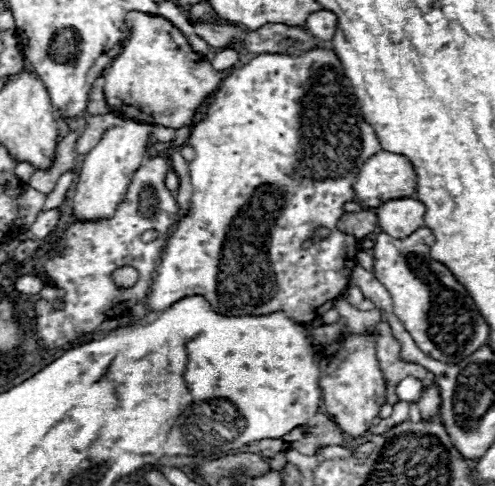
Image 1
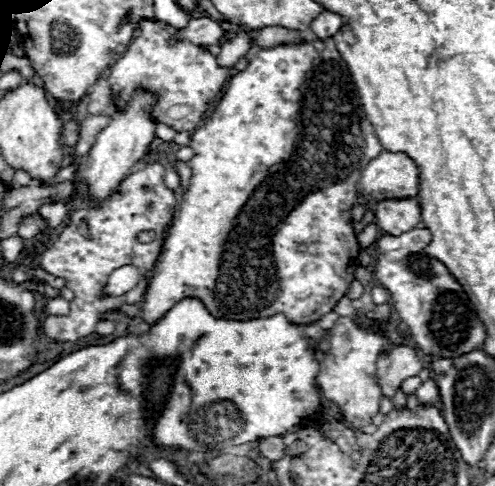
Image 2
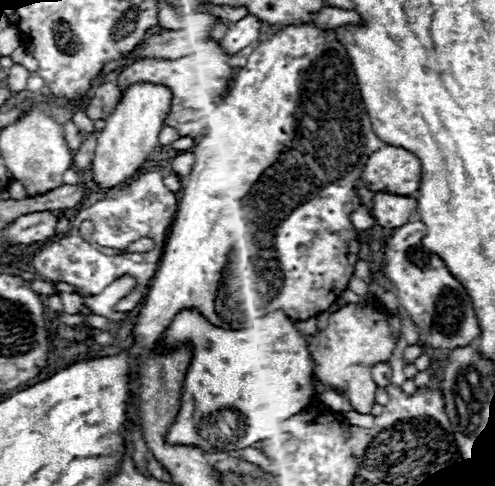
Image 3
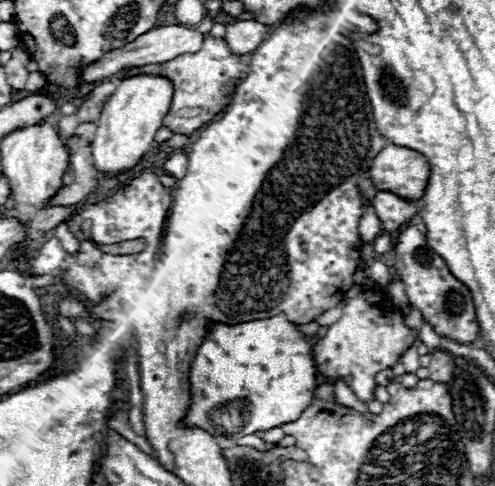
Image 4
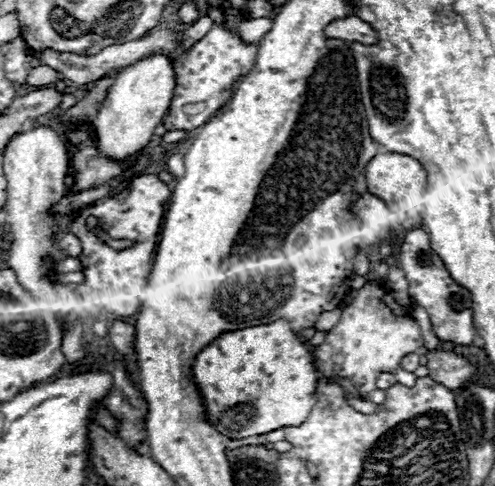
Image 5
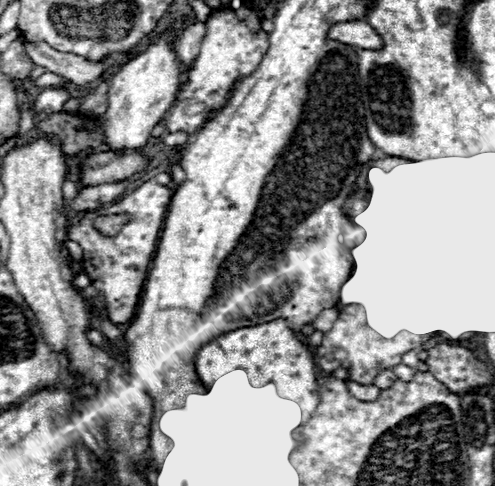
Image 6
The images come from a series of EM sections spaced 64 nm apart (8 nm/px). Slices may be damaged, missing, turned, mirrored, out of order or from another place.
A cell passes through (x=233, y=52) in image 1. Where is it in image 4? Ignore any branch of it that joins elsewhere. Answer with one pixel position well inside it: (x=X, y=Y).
(x=246, y=36)

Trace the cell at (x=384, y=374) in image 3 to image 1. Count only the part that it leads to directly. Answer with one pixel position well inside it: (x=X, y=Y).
(x=394, y=369)

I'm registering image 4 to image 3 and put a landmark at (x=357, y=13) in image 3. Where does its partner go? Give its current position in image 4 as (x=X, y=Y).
(x=360, y=13)

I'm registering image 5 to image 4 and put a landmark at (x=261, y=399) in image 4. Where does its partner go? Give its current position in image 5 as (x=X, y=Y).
(x=262, y=402)

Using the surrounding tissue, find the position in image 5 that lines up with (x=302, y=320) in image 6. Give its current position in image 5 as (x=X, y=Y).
(x=301, y=323)

